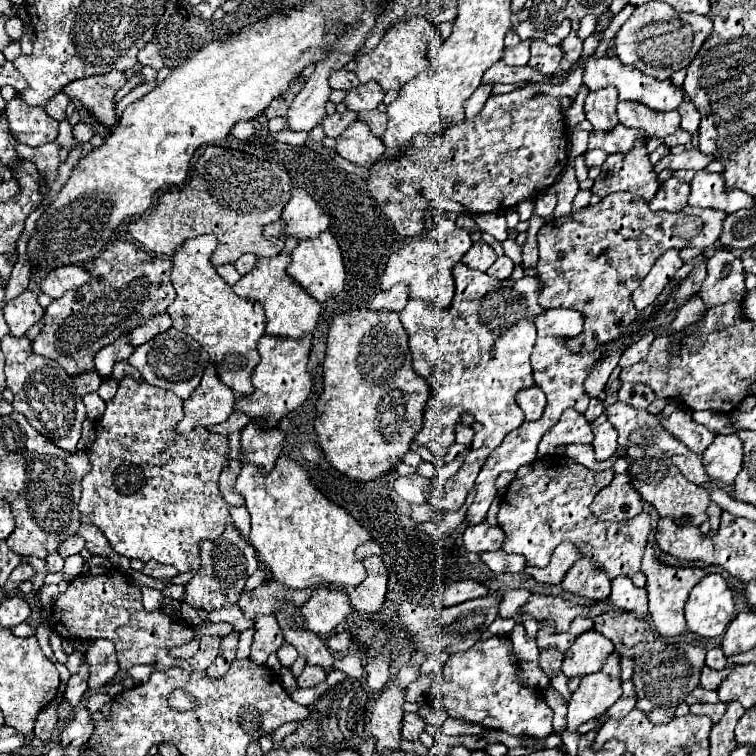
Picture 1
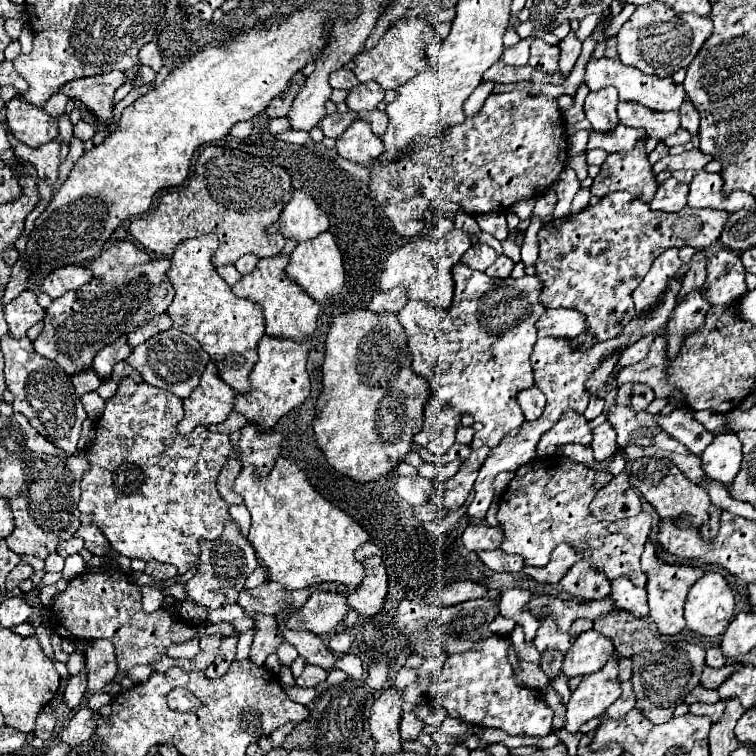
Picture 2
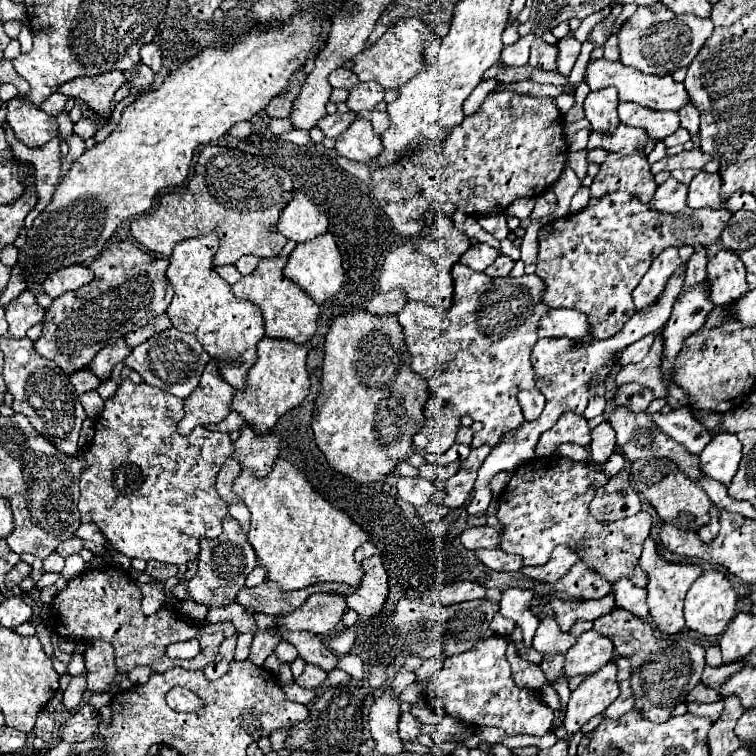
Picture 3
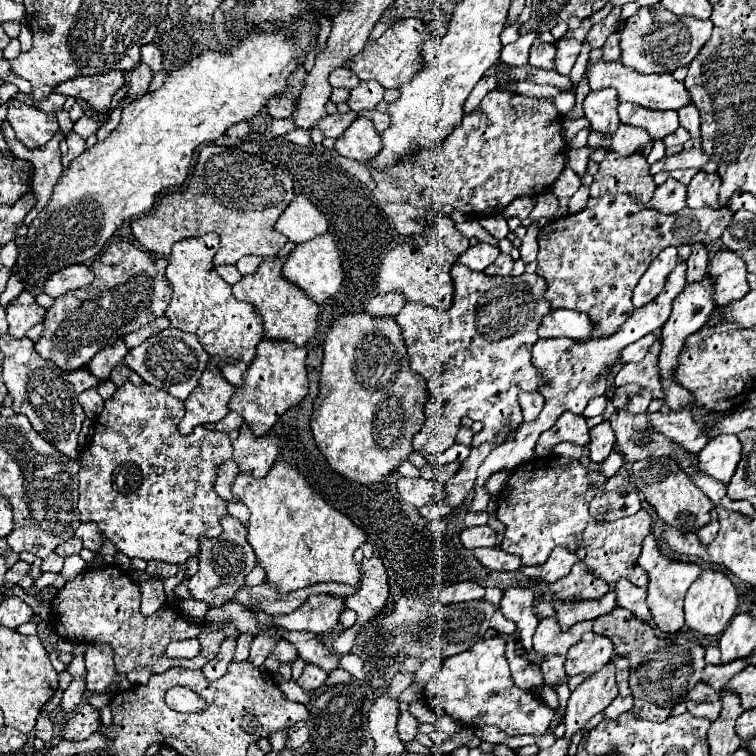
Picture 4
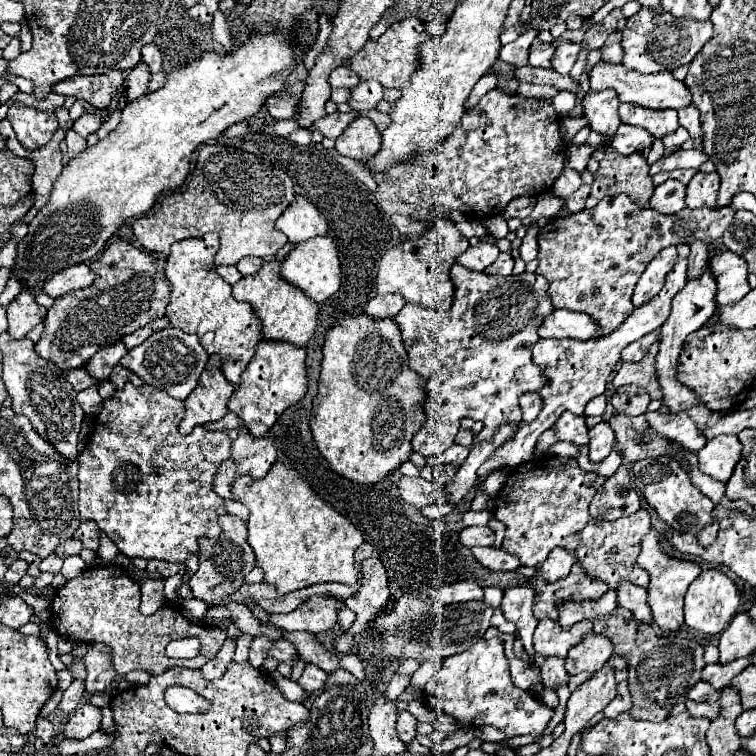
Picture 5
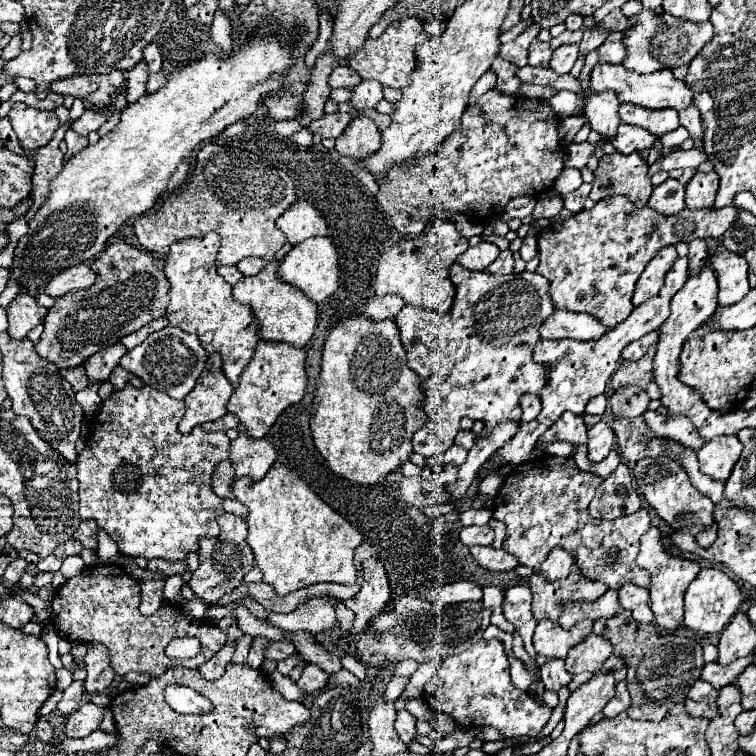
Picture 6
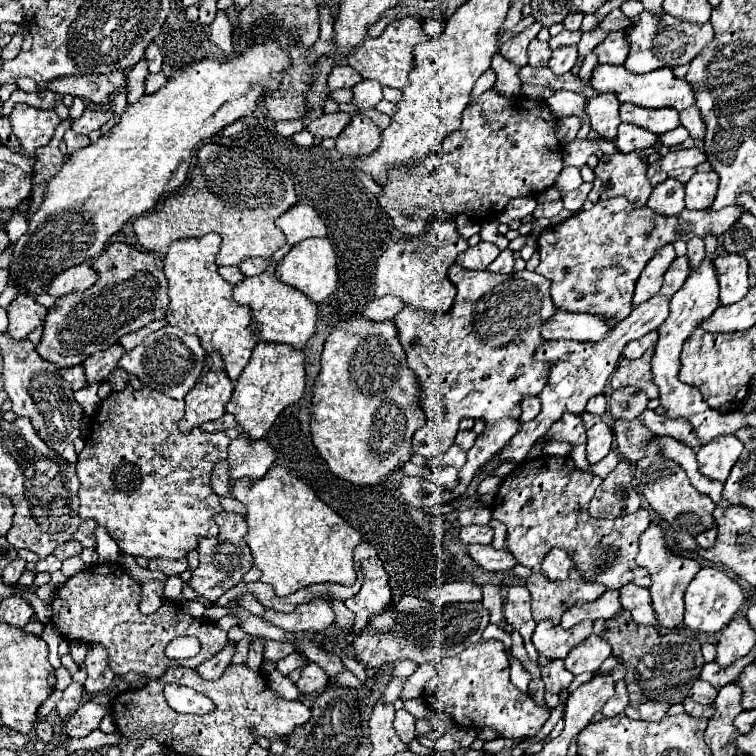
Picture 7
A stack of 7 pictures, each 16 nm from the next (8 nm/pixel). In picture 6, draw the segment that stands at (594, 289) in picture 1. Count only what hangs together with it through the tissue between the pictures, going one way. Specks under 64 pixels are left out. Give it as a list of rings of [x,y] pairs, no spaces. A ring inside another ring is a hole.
[[[626,196],[600,200],[590,210],[580,210],[566,220],[554,220],[538,236],[538,274],[550,280],[550,296],[556,308],[588,312],[614,328],[632,312],[632,294],[636,280],[648,260],[668,244],[688,242],[692,236],[708,238],[726,232],[738,218],[740,208],[688,210],[676,216],[660,216],[652,208],[636,208]]]

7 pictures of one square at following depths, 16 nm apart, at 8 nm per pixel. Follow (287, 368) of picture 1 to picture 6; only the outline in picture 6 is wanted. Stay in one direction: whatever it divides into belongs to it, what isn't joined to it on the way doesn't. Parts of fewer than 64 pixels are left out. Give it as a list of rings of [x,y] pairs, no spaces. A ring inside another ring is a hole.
[[[260,340],[226,408],[228,412],[236,414],[246,434],[258,440],[264,438],[264,434],[270,430],[270,426],[276,422],[276,418],[284,408],[296,404],[304,396],[304,390],[306,390],[304,350],[288,348],[288,344],[264,344]]]

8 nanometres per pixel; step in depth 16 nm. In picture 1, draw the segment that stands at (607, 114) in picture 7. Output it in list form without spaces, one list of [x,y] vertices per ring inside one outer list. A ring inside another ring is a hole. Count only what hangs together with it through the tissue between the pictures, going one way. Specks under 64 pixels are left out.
[[[612,86],[590,92],[586,96],[584,112],[586,112],[586,118],[590,120],[590,124],[594,126],[594,130],[608,132],[618,124],[616,104],[618,104],[618,92]]]

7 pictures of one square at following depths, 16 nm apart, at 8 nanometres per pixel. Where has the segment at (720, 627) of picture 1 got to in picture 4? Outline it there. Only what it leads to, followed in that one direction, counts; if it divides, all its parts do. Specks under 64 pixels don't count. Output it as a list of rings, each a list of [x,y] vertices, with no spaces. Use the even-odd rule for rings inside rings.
[[[702,570],[700,578],[696,578],[692,582],[692,586],[688,588],[688,594],[686,594],[686,604],[684,604],[686,626],[696,630],[696,632],[708,634],[708,636],[722,634],[726,630],[726,626],[730,624],[730,620],[734,618],[738,602],[740,602],[738,590],[724,572],[720,572],[720,570]]]

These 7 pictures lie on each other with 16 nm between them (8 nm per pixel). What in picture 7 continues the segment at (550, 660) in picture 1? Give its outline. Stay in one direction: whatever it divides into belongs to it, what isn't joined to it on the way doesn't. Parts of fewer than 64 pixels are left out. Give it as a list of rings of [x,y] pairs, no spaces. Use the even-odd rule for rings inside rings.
[[[552,660],[548,666],[542,668],[542,678],[546,684],[546,692],[560,694],[570,686],[570,682],[574,680],[574,674],[570,674],[564,668],[564,660]]]

